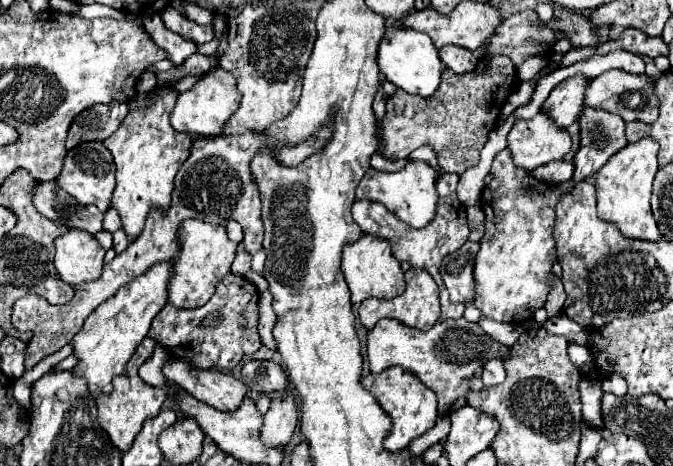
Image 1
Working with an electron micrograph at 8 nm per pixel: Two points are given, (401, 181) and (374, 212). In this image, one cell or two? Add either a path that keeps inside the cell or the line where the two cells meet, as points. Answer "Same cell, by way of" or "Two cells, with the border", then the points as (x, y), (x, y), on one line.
Two cells, with the border (356, 200), (368, 199), (369, 201), (382, 203), (403, 223), (414, 228), (423, 228), (435, 216), (438, 201), (437, 190)

